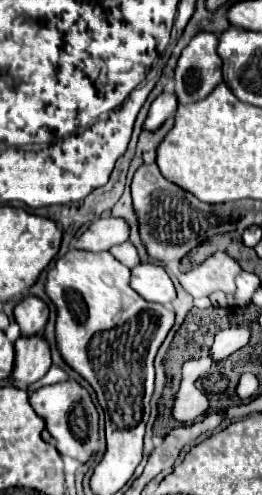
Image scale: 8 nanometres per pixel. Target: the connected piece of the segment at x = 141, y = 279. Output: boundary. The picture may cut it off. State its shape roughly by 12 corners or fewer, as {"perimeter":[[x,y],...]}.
{"perimeter":[[156,264],[132,268],[132,290],[168,306],[176,290]]}

